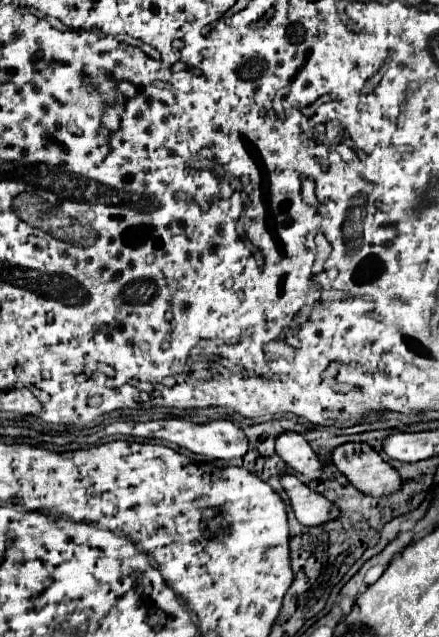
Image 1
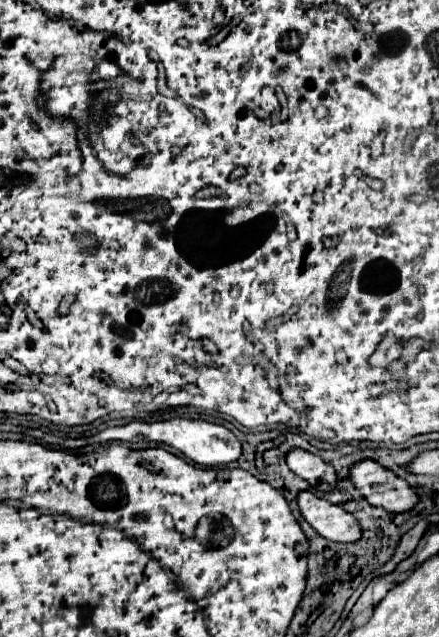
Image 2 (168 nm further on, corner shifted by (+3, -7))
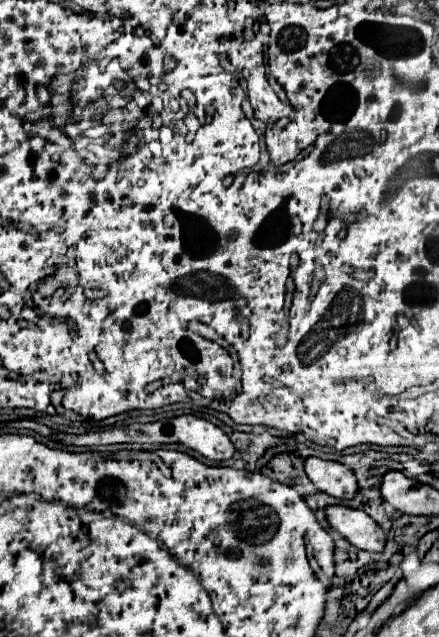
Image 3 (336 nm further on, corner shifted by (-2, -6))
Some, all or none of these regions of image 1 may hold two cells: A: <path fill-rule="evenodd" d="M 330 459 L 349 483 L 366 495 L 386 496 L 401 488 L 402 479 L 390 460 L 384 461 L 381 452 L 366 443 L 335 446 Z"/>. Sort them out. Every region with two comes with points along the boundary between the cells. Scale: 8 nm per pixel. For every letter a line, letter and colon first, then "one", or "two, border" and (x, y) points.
A: one

